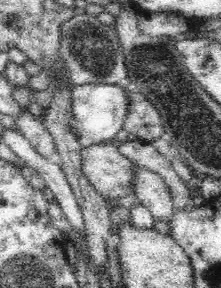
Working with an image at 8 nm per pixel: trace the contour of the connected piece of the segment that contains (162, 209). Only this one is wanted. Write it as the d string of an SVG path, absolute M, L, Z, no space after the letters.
M148 169L135 173L135 192L138 202L151 211L156 220L170 221L174 208L170 191L164 179Z

